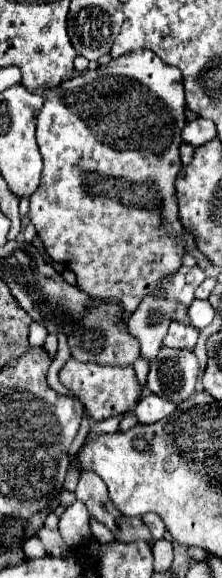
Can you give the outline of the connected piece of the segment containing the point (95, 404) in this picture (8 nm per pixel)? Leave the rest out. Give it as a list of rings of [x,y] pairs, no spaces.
[[[68,360],[60,370],[60,382],[86,406],[88,414],[94,420],[104,420],[110,416],[118,416],[124,412],[132,412],[140,400],[140,382],[132,366],[116,368],[116,366],[94,366],[82,364],[76,360]]]

